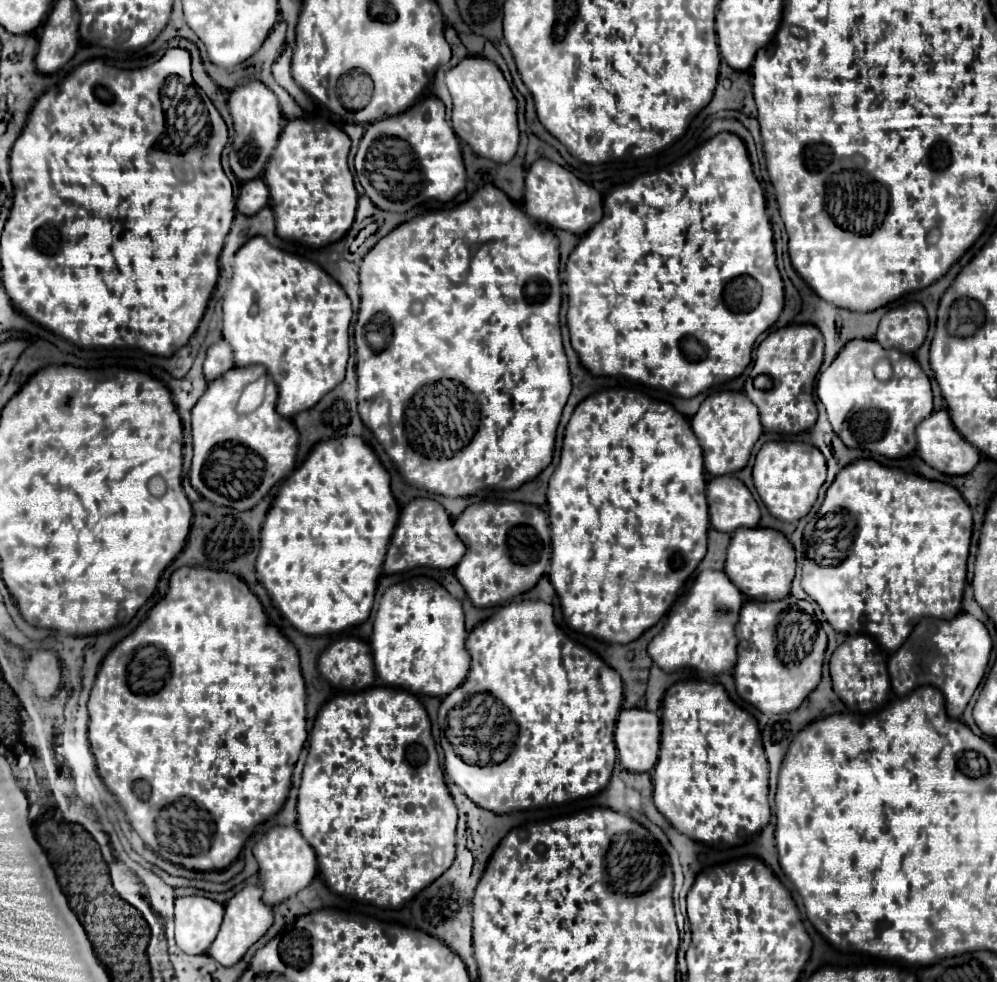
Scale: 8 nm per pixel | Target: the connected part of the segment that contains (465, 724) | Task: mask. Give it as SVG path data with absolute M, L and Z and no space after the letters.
M520 600L504 604L494 616L480 622L470 632L466 648L472 656L468 678L442 700L438 722L446 724L448 714L446 736L506 736L506 758L502 758L502 748L488 738L488 752L484 752L486 762L478 766L466 764L442 735L440 745L446 754L444 770L448 782L458 784L470 800L480 804L480 808L488 808L496 814L544 804L562 804L606 788L616 764L614 724L622 706L622 680L618 672L588 648L574 644L554 624L552 606L542 600Z

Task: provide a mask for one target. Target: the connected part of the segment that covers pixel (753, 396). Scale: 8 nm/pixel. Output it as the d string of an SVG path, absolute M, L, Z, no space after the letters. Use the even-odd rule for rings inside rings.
M812 324L800 326L786 326L776 332L770 332L756 350L756 362L750 372L750 378L744 384L748 398L758 406L760 420L766 432L788 432L798 434L816 422L818 410L814 404L814 380L822 364L824 354L824 340L822 332ZM760 374L766 374L772 380L770 390L754 388L752 380Z

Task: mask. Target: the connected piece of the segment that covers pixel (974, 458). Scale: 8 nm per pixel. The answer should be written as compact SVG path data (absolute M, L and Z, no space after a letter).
M936 410L932 412L926 420L922 420L916 428L916 438L918 438L918 454L920 458L940 470L942 474L950 474L950 476L962 476L968 474L980 460L980 452L978 448L974 448L970 442L966 442L954 428L950 416L946 410Z

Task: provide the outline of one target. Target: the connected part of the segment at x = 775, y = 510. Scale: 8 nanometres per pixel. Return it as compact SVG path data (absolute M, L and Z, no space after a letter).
M766 442L756 454L754 486L770 510L770 514L784 522L804 518L818 498L818 490L826 480L826 460L822 452L806 442Z

